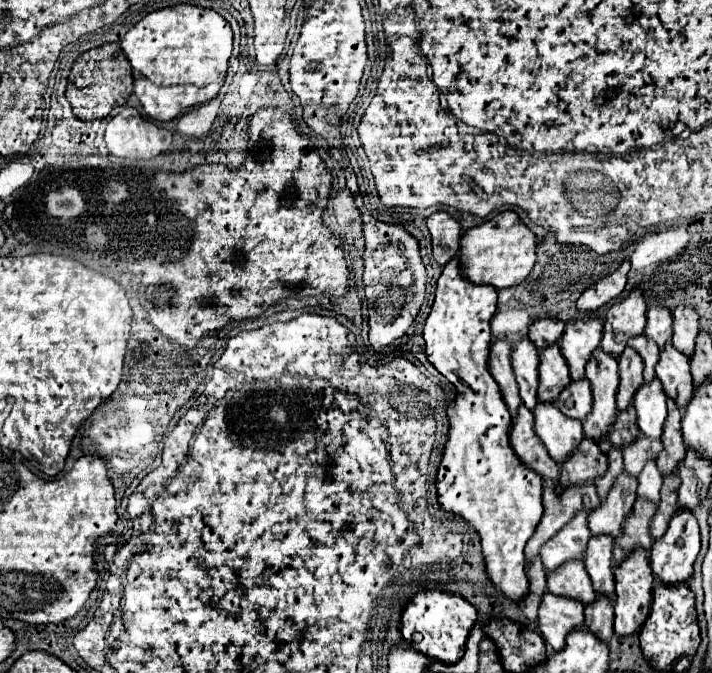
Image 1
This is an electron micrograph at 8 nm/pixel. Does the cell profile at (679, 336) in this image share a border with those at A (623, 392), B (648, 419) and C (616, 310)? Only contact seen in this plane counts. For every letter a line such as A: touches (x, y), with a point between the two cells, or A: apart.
A: apart
B: apart
C: apart

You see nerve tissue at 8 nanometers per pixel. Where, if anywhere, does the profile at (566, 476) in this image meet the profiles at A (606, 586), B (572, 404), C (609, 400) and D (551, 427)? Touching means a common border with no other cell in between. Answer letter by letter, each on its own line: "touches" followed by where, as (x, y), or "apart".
A: apart
B: apart
C: touches (591, 438)
D: touches (572, 449)

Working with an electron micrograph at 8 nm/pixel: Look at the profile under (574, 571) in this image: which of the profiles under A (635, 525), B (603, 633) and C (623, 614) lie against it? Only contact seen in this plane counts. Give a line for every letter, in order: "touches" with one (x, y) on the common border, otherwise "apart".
A: apart
B: touches (591, 601)
C: apart

